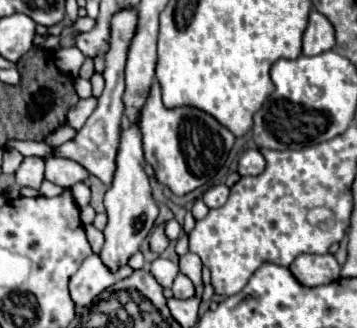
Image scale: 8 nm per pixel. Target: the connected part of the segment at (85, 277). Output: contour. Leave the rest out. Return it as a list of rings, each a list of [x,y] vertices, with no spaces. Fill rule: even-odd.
[[[92,254],[82,262],[78,272],[70,278],[68,284],[70,298],[76,306],[88,306],[100,292],[110,288],[114,282],[128,278],[132,272],[134,270],[130,266],[124,266],[122,270],[118,270],[118,274],[110,274],[110,270],[102,266],[100,256]]]

